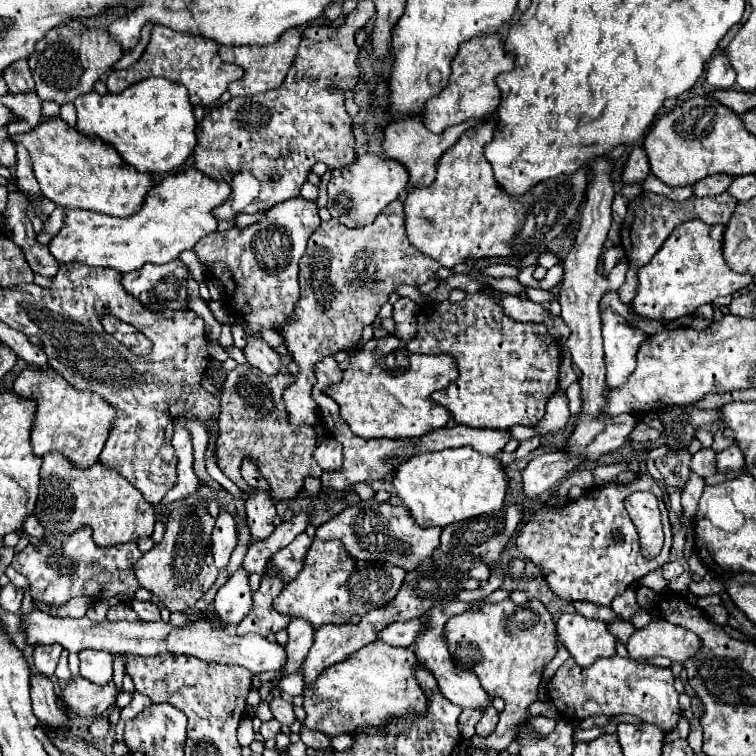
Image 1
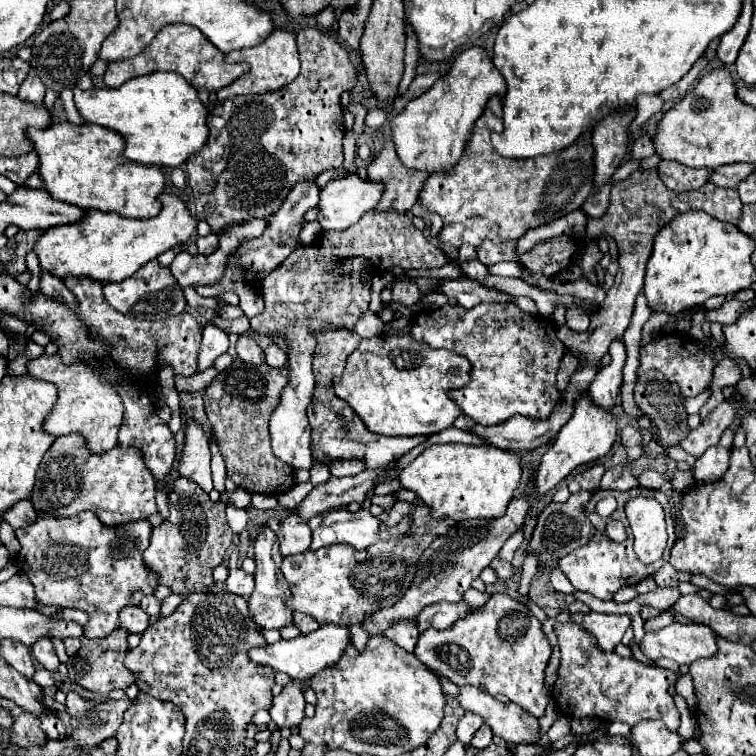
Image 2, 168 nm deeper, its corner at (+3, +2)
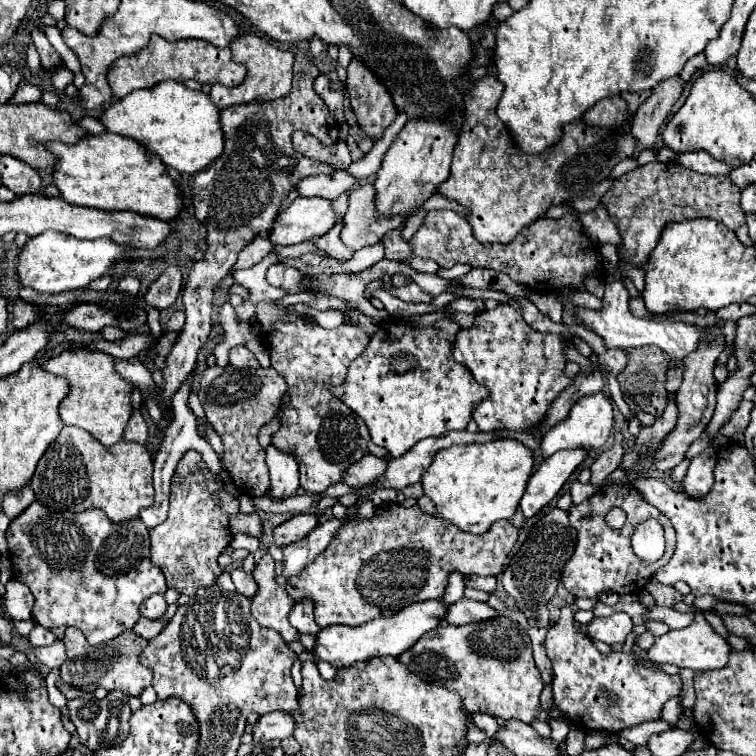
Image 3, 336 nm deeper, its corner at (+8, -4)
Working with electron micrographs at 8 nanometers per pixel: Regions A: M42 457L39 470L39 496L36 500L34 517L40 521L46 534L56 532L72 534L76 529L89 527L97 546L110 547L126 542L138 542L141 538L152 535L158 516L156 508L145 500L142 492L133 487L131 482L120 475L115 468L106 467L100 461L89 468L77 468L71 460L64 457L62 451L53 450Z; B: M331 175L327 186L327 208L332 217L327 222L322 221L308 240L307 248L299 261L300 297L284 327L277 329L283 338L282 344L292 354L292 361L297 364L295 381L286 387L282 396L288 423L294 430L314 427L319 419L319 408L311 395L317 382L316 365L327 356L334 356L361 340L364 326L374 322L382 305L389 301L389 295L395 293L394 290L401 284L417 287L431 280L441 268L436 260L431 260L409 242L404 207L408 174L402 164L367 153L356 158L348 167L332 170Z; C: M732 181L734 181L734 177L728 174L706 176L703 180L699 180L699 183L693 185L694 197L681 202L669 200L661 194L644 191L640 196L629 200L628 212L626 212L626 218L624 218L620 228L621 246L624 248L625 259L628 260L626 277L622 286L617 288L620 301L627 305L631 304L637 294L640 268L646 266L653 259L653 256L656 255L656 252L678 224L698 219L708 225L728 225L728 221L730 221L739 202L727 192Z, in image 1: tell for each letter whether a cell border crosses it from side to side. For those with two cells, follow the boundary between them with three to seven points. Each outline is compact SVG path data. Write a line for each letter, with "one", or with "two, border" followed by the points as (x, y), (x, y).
A: one
B: two, border (405, 194), (393, 199), (370, 223), (363, 226), (347, 226), (331, 218)
C: two, border (726, 192), (724, 191), (717, 195), (694, 197)

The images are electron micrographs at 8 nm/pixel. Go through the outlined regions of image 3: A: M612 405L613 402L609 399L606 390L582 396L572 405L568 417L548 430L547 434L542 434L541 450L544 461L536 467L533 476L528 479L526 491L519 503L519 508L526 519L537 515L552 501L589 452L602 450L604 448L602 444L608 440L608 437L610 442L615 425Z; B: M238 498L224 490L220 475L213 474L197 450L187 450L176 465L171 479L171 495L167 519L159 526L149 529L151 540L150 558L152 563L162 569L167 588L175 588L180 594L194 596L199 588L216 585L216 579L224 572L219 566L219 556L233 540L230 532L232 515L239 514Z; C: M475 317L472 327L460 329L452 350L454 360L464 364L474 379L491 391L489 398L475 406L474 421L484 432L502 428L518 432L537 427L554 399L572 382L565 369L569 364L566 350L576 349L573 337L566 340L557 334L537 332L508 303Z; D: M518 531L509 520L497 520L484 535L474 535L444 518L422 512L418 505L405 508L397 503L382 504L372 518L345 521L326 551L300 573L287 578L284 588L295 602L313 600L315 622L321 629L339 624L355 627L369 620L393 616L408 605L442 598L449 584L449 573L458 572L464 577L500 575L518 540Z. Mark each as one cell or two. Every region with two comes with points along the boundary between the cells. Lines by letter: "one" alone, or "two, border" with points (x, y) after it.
A: two, border (589, 451), (581, 448), (562, 449), (554, 451), (544, 459)
B: one
C: one
D: one

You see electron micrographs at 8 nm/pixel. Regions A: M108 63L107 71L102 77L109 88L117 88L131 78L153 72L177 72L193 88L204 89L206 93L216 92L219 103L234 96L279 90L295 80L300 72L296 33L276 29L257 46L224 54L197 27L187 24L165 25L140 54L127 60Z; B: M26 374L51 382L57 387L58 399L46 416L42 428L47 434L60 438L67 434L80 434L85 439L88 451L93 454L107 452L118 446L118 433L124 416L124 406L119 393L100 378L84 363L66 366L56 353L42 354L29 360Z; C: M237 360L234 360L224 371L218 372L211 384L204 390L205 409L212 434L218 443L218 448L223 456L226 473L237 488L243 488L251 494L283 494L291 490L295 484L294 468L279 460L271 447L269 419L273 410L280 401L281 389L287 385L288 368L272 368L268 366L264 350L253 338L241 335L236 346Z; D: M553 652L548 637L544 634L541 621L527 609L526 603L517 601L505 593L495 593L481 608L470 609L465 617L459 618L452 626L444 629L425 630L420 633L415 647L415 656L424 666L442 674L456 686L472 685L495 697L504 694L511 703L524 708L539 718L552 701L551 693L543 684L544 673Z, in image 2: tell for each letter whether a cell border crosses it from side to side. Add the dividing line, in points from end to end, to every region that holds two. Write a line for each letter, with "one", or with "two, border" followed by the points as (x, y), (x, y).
A: two, border (224, 54), (223, 58), (226, 61), (244, 62), (248, 66), (248, 70), (216, 92)
B: one
C: two, border (238, 359), (240, 358), (252, 365), (265, 363)
D: one

